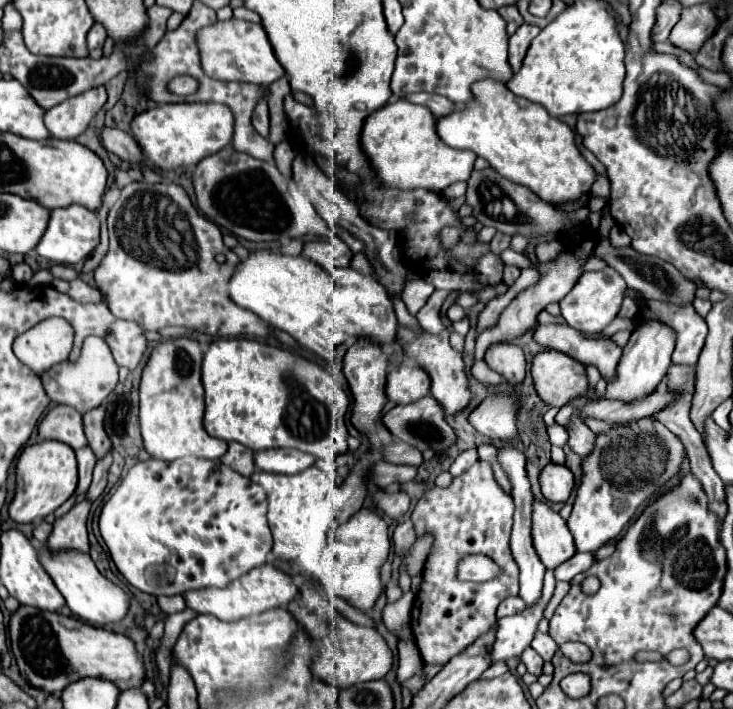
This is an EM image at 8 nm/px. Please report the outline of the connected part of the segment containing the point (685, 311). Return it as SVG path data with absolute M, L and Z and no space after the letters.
M627 290L627 296L639 300L639 306L641 306L639 322L661 320L663 324L669 324L671 328L677 330L677 346L673 352L673 364L695 366L708 334L707 324L704 318L695 312L695 308L643 300L641 296L637 296L637 292L629 292L629 290Z

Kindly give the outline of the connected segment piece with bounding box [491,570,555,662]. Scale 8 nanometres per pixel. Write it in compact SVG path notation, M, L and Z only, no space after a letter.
M547 570L541 598L535 604L525 606L523 612L505 616L499 620L499 630L497 630L497 638L495 638L493 654L491 654L493 662L521 656L521 652L531 644L531 640L537 632L537 626L543 618L543 610L545 610L547 602L551 600L553 590L555 590L555 576L551 570Z

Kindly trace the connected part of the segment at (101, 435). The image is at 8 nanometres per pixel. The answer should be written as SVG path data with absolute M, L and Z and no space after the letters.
M105 404L101 408L93 408L93 412L85 412L83 414L83 428L85 428L85 436L87 436L87 442L89 446L93 448L93 452L97 454L97 458L105 456L105 452L111 448L111 440L105 432L105 426L103 426L103 420L105 420Z

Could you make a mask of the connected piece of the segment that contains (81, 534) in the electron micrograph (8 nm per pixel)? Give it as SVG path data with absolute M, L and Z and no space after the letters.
M91 500L77 502L67 514L59 516L53 524L53 532L47 540L51 550L81 550L89 552L89 538L87 538L87 518L91 510Z

